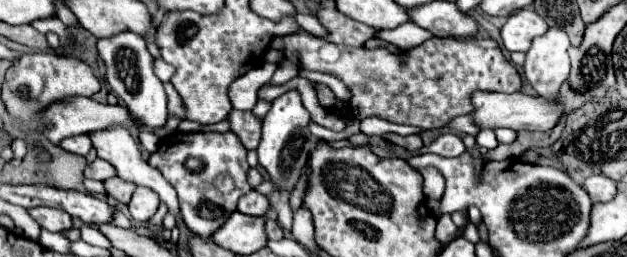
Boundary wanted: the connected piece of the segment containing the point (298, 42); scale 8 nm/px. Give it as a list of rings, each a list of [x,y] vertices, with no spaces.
[[[299,28],[283,36],[283,52],[287,60],[297,62],[305,70],[317,70],[339,78],[351,92],[349,104],[355,118],[363,120],[367,116],[377,116],[393,124],[417,126],[423,130],[443,128],[455,116],[467,114],[469,94],[473,90],[517,92],[521,86],[519,72],[491,38],[431,38],[415,48],[393,54],[385,46],[375,50],[337,46]]]

